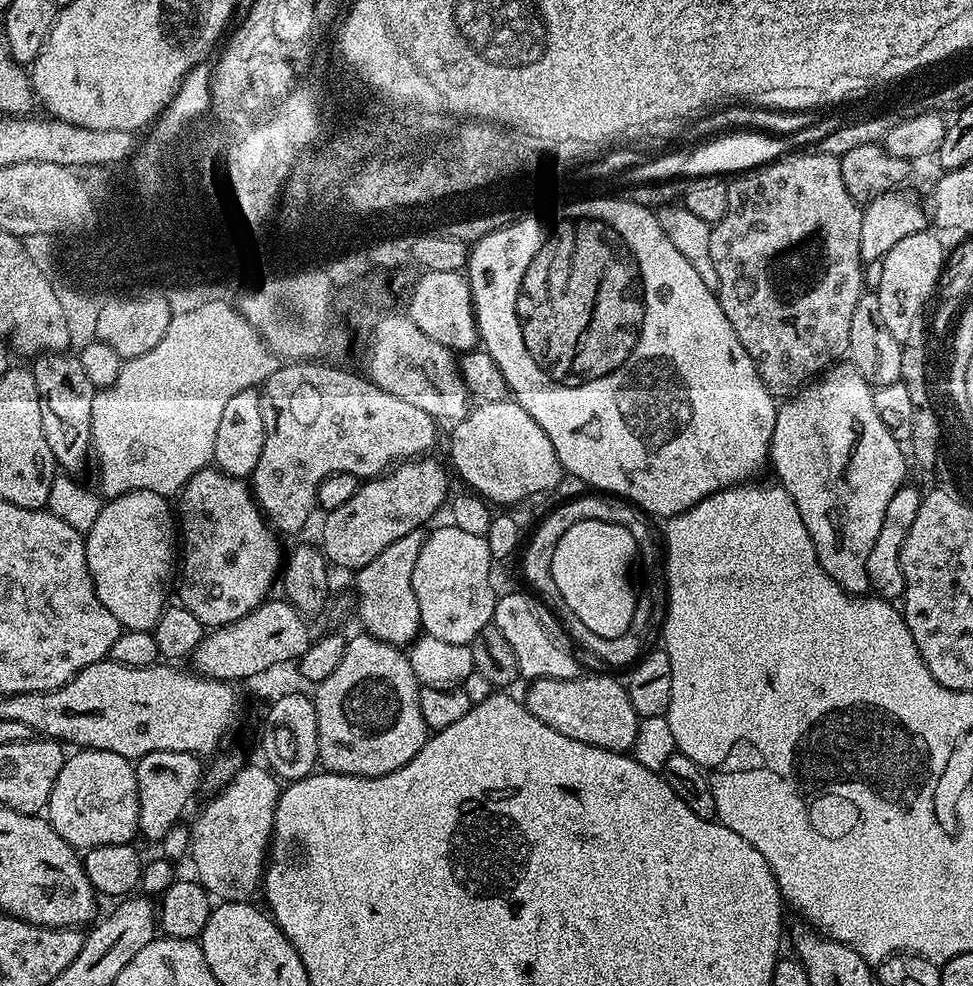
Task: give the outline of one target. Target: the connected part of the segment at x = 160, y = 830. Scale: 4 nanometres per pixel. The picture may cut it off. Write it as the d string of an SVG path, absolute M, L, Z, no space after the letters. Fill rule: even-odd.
M151 752L135 761L138 786L138 832L148 840L163 841L175 824L181 823L188 803L202 788L201 757L194 752Z

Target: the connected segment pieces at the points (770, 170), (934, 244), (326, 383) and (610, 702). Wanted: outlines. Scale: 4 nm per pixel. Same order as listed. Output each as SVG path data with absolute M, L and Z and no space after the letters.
M800 150L737 175L728 185L726 214L712 225L710 234L720 305L773 394L795 393L847 353L850 318L865 291L860 258L864 209L846 190L839 159L818 151L822 150Z
M925 230L910 234L910 238L902 238L902 242L890 246L882 262L882 282L874 289L882 310L882 322L886 322L886 330L894 334L894 342L898 342L905 352L914 350L918 342L926 342L928 299L932 291L934 296L946 272L946 248L944 250L943 242L935 234L935 231Z
M284 362L280 369L274 374L270 374L259 389L260 405L262 406L262 418L264 419L264 449L258 458L258 466L252 471L250 477L250 487L255 495L256 502L260 506L260 511L281 533L296 532L308 520L308 515L312 511L317 511L316 495L318 486L327 476L334 474L354 474L357 478L376 478L387 473L393 466L405 461L415 460L423 457L436 444L436 428L438 422L426 410L419 406L414 406L410 402L405 402L395 394L386 394L377 384L373 384L367 375L355 376L352 372L347 372L344 368L331 368L328 362Z
M581 674L573 680L542 678L531 681L527 687L528 693L522 696L524 707L538 722L546 722L546 726L558 730L558 734L566 734L566 738L622 753L627 753L636 740L641 717L630 702L627 687L612 676Z

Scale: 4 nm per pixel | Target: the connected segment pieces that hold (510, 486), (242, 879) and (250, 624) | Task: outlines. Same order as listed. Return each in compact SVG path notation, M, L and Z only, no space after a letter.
M515 400L483 401L453 428L450 442L453 471L456 470L471 491L493 505L516 504L542 490L554 489L564 479L549 436Z
M252 764L247 768L247 766L241 767L236 776L233 777L231 781L224 788L219 790L211 797L209 804L201 810L196 816L196 821L191 821L190 831L192 834L192 846L190 849L190 861L196 867L196 873L194 873L195 879L198 881L202 887L208 892L208 895L215 898L220 902L244 902L252 895L259 893L262 888L262 881L264 878L264 870L266 867L266 861L268 859L268 853L270 851L270 845L272 842L272 827L274 826L274 810L278 806L278 798L280 797L282 791L282 784L279 779L267 767Z
M269 598L253 612L220 628L211 629L190 657L191 667L201 676L225 682L247 682L260 670L287 660L299 661L312 645L314 633L308 629L309 621L283 598Z

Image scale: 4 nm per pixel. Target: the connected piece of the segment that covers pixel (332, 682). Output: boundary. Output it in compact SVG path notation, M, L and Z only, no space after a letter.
M359 634L344 645L338 670L315 685L318 714L318 764L323 771L343 776L385 776L410 762L427 742L430 730L418 706L422 687L411 669L409 657L395 644L387 644L367 634Z

